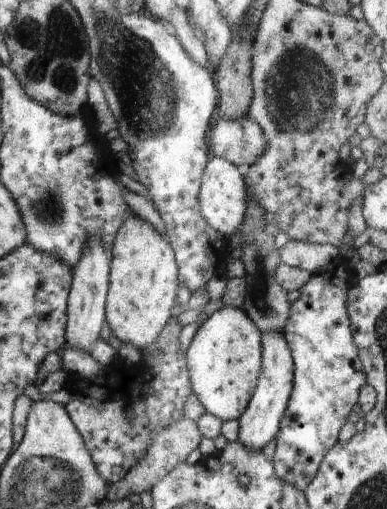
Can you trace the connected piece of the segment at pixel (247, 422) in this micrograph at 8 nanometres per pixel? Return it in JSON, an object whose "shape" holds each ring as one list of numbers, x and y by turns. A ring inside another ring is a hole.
{"shape":[[262,334,262,368,255,393,247,409,238,419,238,442,252,451,262,451,277,437,281,420,287,410,293,390,294,363,289,346,282,334]]}

